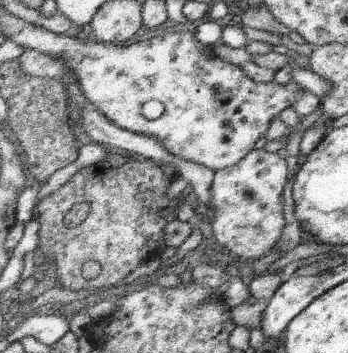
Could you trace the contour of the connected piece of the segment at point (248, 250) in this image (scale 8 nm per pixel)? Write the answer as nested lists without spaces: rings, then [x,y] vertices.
[[[262,145],[252,149],[238,164],[219,171],[214,171],[215,176],[212,184],[212,196],[216,204],[214,217],[206,222],[206,230],[214,234],[216,244],[225,247],[228,252],[245,258],[256,258],[266,256],[266,252],[272,250],[272,246],[278,242],[284,228],[284,206],[282,191],[286,186],[288,166],[283,158],[276,153],[266,152]]]

